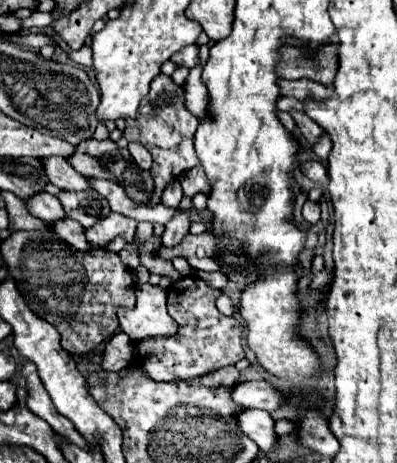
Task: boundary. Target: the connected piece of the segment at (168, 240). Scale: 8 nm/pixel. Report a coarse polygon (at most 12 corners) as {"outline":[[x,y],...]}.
{"outline":[[183,197],[179,214],[167,222],[161,236],[163,246],[177,246],[189,232],[187,210],[192,199]]}

